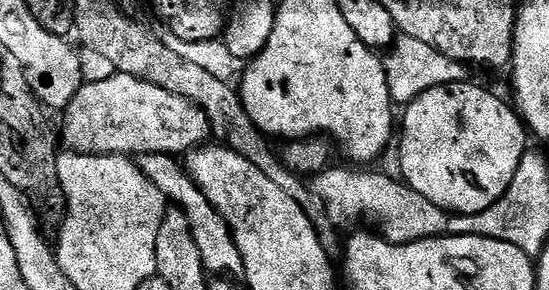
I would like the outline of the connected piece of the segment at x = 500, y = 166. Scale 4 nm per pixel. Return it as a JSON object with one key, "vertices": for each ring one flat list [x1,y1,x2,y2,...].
{"vertices":[[464,82,461,84,446,84,440,88,429,90,425,94,421,94,413,101,412,104,406,105,404,114,401,116,401,132,403,128,403,137,399,140,399,168,403,171,401,174,405,183,419,194,423,194,425,198,433,202,448,214,458,214,460,216,468,216,469,214,478,214,489,210,489,206,493,206,493,202,497,202,505,194,505,190,509,190,509,182,513,182,513,174,517,174,517,166,521,162,523,153,528,151,529,133,516,109,510,103,507,104,503,100,498,100,491,92,486,92,483,88,478,88,472,82]]}

